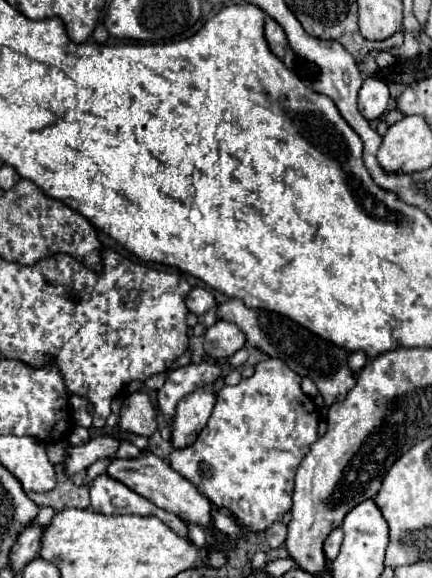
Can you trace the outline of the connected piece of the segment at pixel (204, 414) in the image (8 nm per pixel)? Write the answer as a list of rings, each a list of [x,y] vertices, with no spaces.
[[[208,389],[194,391],[192,395],[186,395],[178,407],[176,417],[172,423],[172,447],[174,449],[186,449],[190,447],[198,433],[204,429],[212,407],[214,407],[214,393]]]

